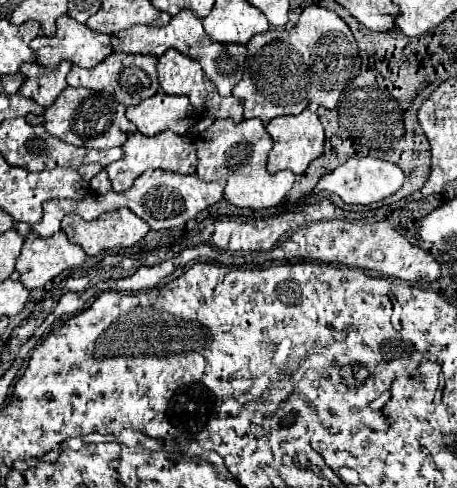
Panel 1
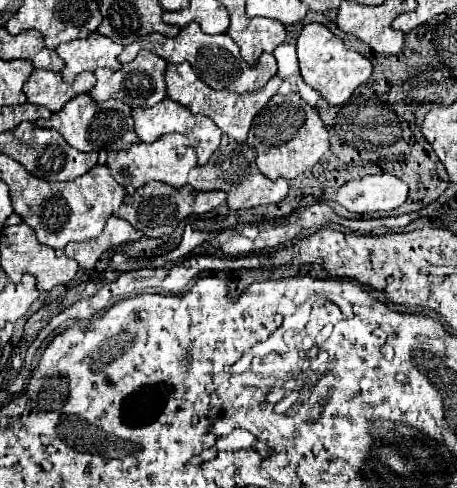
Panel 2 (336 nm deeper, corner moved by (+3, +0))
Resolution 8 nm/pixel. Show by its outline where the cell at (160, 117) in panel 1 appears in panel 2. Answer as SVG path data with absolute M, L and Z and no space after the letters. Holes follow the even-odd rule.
M168 97L162 103L154 105L154 107L136 107L136 109L132 109L132 117L134 117L134 123L136 123L136 133L144 143L154 143L156 139L160 139L162 135L168 135L168 133L186 135L190 145L194 147L194 151L198 155L198 165L204 165L220 145L222 131L214 125L212 119L206 119L204 115L192 115L188 107L182 107L182 105L174 103Z

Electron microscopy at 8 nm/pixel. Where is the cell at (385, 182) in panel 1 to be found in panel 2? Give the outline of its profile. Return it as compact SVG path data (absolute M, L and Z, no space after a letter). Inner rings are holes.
M382 173L370 175L356 181L344 183L340 189L330 193L330 201L340 203L352 213L392 211L400 207L408 197L408 187L398 177Z

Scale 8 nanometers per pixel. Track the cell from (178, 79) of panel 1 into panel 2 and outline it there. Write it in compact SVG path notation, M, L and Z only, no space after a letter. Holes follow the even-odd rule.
M182 63L182 65L168 65L166 67L166 85L168 85L168 97L180 105L186 105L192 113L198 113L198 115L206 115L210 117L220 129L222 133L234 137L238 143L244 143L246 141L246 135L250 131L250 125L252 125L252 119L254 115L268 103L268 99L278 93L278 87L280 87L282 79L276 75L268 81L266 87L258 89L258 91L252 91L252 93L234 93L234 91L216 91L212 87L208 87L206 83L202 83L190 63Z

